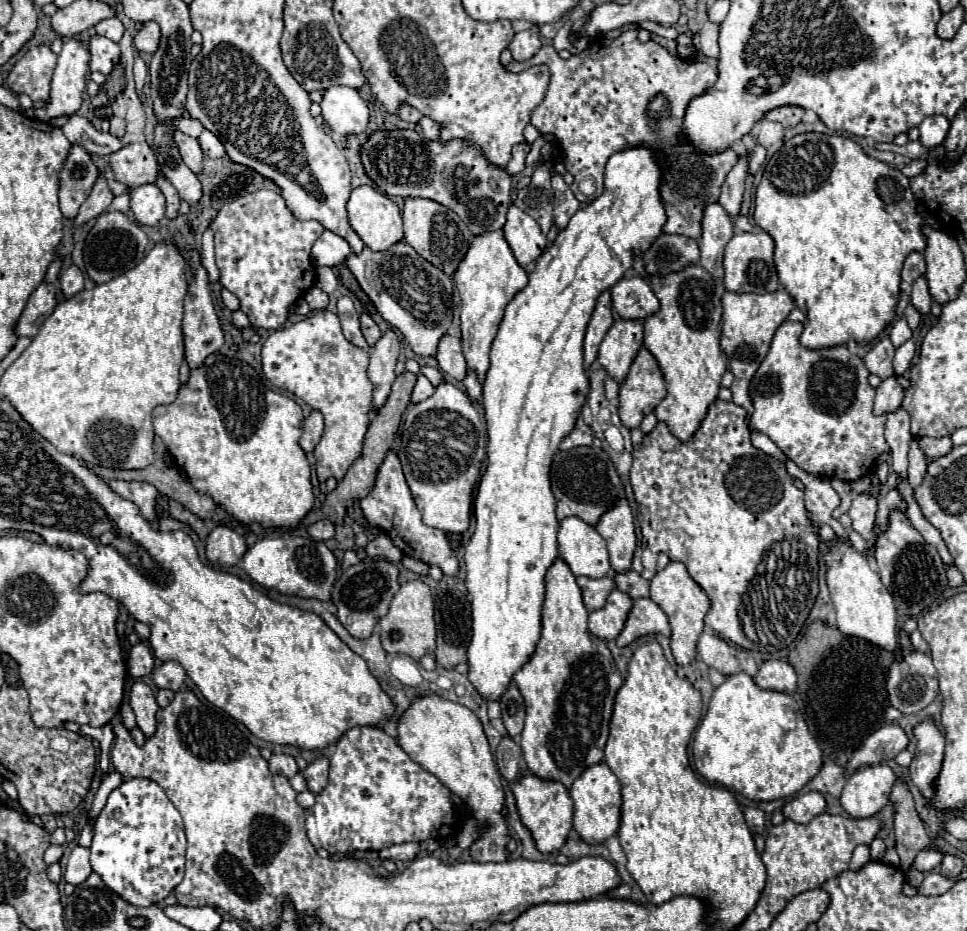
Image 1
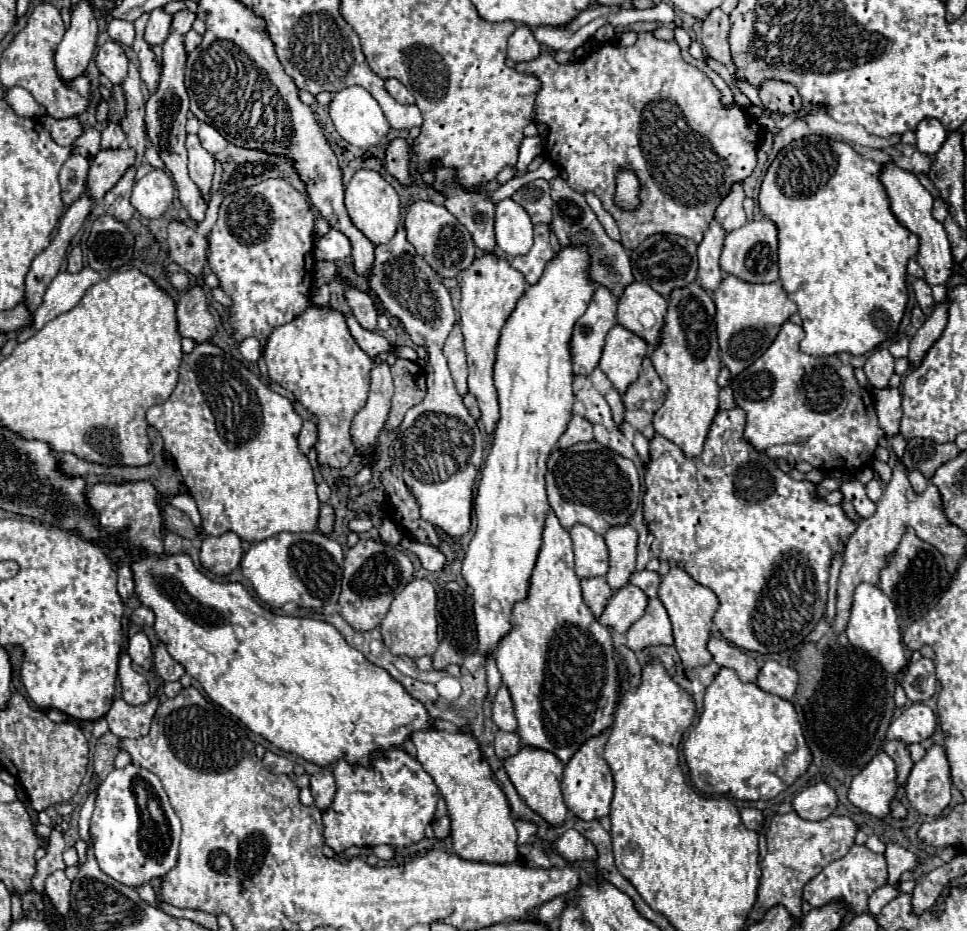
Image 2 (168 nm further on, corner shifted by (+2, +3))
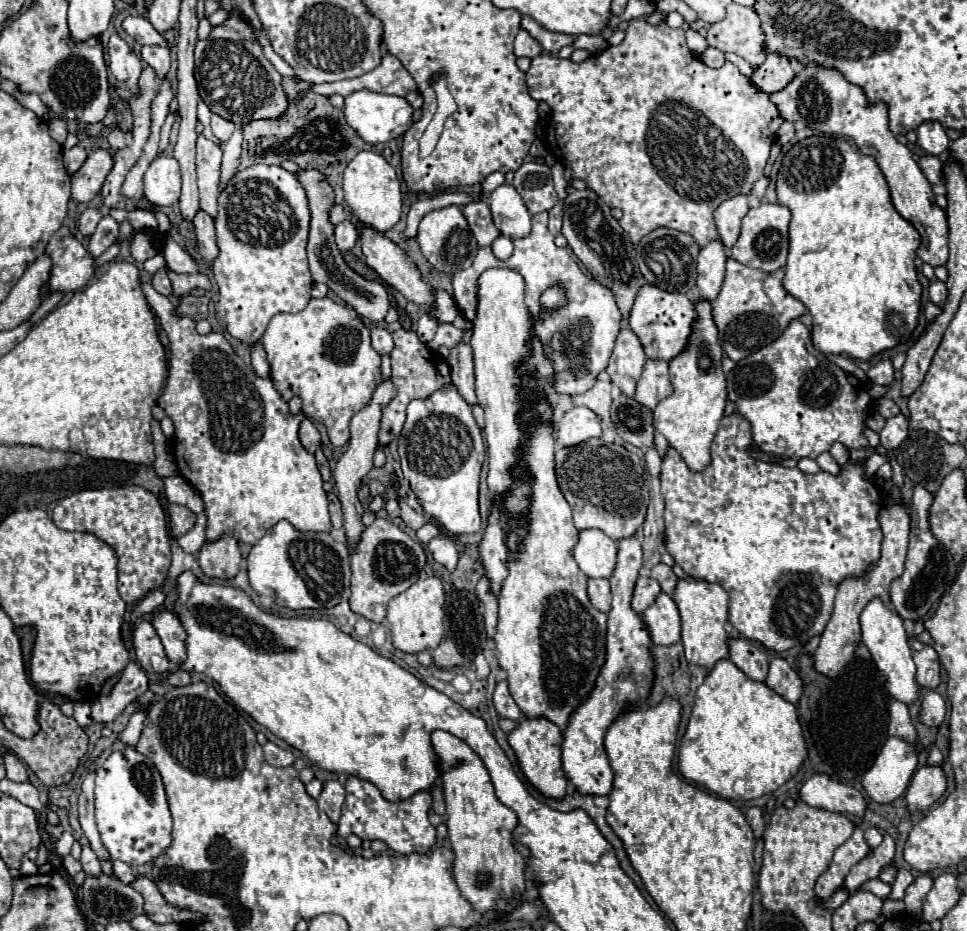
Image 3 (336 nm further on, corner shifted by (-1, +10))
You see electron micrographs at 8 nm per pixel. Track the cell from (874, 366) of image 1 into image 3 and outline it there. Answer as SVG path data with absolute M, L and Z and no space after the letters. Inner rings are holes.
M880 360L878 364L874 364L874 366L868 370L868 378L870 378L874 384L890 386L890 384L894 382L892 362L890 362L890 360Z

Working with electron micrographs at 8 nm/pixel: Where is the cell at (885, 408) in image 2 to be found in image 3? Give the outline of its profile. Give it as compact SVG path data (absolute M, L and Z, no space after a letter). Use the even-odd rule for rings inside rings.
M898 414L886 420L886 426L880 432L880 446L894 450L902 444L902 440L908 436L908 420L906 416Z

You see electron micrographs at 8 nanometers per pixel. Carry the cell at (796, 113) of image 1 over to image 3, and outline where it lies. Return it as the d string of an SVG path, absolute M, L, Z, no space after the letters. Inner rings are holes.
M768 54L768 60L754 70L752 74L752 82L772 94L772 92L778 92L780 88L784 88L788 84L788 80L792 80L794 76L794 68L790 64L790 60L782 54Z

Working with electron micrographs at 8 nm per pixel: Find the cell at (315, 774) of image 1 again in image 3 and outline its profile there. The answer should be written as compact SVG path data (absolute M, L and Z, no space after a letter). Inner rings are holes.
M330 780L324 784L324 790L318 798L318 806L322 812L326 812L326 816L336 824L338 818L340 818L340 808L344 804L344 796L346 796L346 790L344 786L338 782L338 780Z

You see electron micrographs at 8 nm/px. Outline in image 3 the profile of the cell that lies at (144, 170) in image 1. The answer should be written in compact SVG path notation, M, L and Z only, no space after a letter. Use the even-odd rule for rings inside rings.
M106 150L90 152L82 168L70 176L72 200L90 202L92 198L96 198L110 168L112 168L112 156Z

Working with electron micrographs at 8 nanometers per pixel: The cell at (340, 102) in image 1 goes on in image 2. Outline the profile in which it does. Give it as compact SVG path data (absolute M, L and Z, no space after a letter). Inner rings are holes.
M357 85L345 87L345 89L341 89L339 93L333 95L333 99L329 103L329 117L331 117L337 133L345 141L349 141L351 145L361 147L361 149L367 149L375 143L379 143L389 131L389 123L387 123L383 111L381 111L379 103L363 87L357 87Z

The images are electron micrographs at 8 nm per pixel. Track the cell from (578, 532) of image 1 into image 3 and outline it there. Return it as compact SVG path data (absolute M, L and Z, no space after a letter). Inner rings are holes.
M582 530L574 558L588 578L610 578L616 568L618 544L600 530Z

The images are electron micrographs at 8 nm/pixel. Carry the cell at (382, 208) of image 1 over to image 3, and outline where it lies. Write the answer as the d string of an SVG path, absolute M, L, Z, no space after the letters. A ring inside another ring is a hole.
M358 152L344 170L344 198L352 214L366 226L386 232L398 224L402 214L402 192L396 178L396 170L376 152Z

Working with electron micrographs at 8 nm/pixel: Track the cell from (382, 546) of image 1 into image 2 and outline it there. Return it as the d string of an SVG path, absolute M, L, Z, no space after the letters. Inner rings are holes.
M385 519L383 525L379 527L379 537L383 543L387 545L399 545L401 543L401 533L399 533L399 527L397 523L393 523L393 519Z

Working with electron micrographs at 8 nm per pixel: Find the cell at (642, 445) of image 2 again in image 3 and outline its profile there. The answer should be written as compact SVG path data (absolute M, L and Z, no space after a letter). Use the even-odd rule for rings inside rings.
M654 446L646 450L646 464L648 464L648 472L650 472L654 478L660 476L660 464L662 464L662 458L658 456L658 452L656 452Z

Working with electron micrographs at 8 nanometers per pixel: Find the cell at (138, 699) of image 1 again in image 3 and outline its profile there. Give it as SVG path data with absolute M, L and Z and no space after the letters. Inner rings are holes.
M130 662L122 678L114 684L112 692L108 696L98 696L92 706L92 718L98 724L110 724L116 716L124 712L124 708L134 702L138 696L142 696L148 690L148 676L146 672L136 664Z

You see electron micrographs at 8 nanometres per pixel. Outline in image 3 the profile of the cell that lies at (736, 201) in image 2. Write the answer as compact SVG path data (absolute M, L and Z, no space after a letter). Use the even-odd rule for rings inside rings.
M734 196L714 210L714 222L720 234L720 242L726 248L732 248L736 244L740 236L740 222L748 208L750 208L748 196Z

